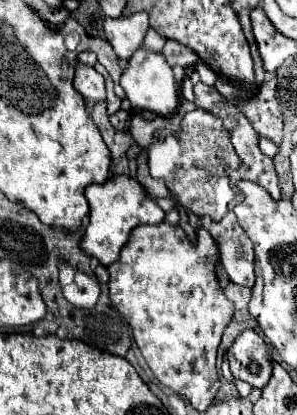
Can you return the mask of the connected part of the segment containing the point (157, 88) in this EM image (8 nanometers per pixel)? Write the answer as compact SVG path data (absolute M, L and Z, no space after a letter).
M145 47L135 51L135 55L129 59L129 65L121 75L121 87L125 89L127 99L131 101L133 109L147 109L147 111L153 111L161 117L175 115L179 109L179 103L181 103L179 89L177 89L171 67L167 65L167 61L163 59L161 53L149 51Z

